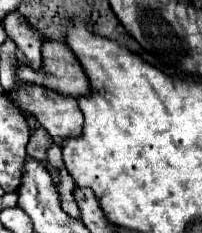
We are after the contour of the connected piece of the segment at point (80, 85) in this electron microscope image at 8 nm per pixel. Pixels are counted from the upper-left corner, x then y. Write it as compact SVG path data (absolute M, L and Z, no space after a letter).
M44 41L42 45L42 73L32 71L22 53L16 53L20 65L18 65L18 77L22 81L30 81L36 85L44 85L56 93L68 95L68 97L86 97L92 93L88 75L84 73L84 67L76 59L76 55L70 51L66 43L60 41Z

